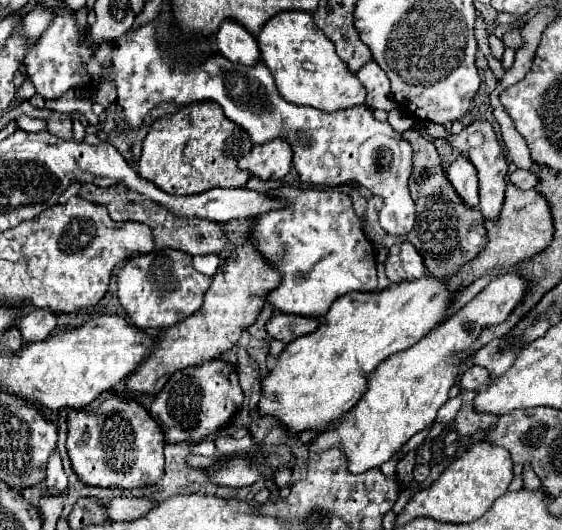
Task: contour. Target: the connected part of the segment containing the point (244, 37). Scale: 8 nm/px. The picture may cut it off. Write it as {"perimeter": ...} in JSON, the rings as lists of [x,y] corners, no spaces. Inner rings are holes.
{"perimeter":[[[226,20],[220,26],[216,34],[216,42],[218,42],[222,56],[226,56],[234,64],[254,66],[260,60],[256,38],[234,20]]]}

